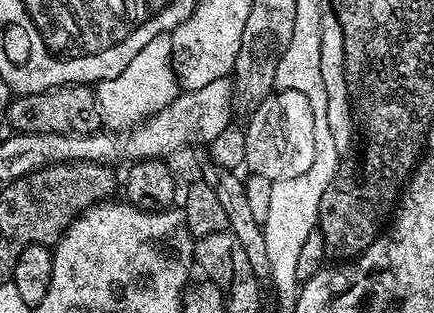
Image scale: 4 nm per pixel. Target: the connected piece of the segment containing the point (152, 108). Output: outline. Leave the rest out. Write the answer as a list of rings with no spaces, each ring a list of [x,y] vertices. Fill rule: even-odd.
[[[168,33],[155,35],[115,79],[107,79],[96,86],[97,103],[102,118],[109,121],[129,121],[140,123],[146,117],[153,117],[163,107],[167,107],[177,98],[179,86],[177,72],[173,70],[173,56],[171,55],[171,36]]]

